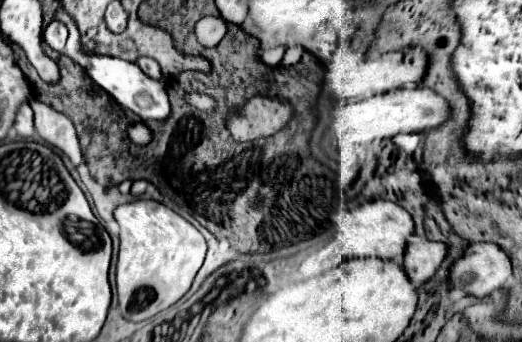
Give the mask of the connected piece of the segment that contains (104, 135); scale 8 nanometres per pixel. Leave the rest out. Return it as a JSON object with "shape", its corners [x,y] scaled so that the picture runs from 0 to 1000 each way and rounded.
{"shape":[[[86,137],[86,155],[94,167],[102,167],[113,190],[117,208],[117,237],[109,249],[90,249],[82,237],[56,237],[59,260],[71,272],[71,289],[79,289],[82,301],[98,307],[105,325],[128,336],[144,377],[148,377],[148,401],[155,412],[155,436],[159,436],[159,459],[167,465],[167,488],[170,506],[182,518],[186,535],[197,541],[216,541],[220,535],[220,482],[216,482],[216,459],[224,442],[236,442],[236,371],[247,360],[243,336],[239,336],[239,360],[228,354],[213,354],[209,365],[209,307],[201,319],[201,266],[174,237],[174,225],[148,190],[140,184],[128,161],[109,155],[94,137]]]}

